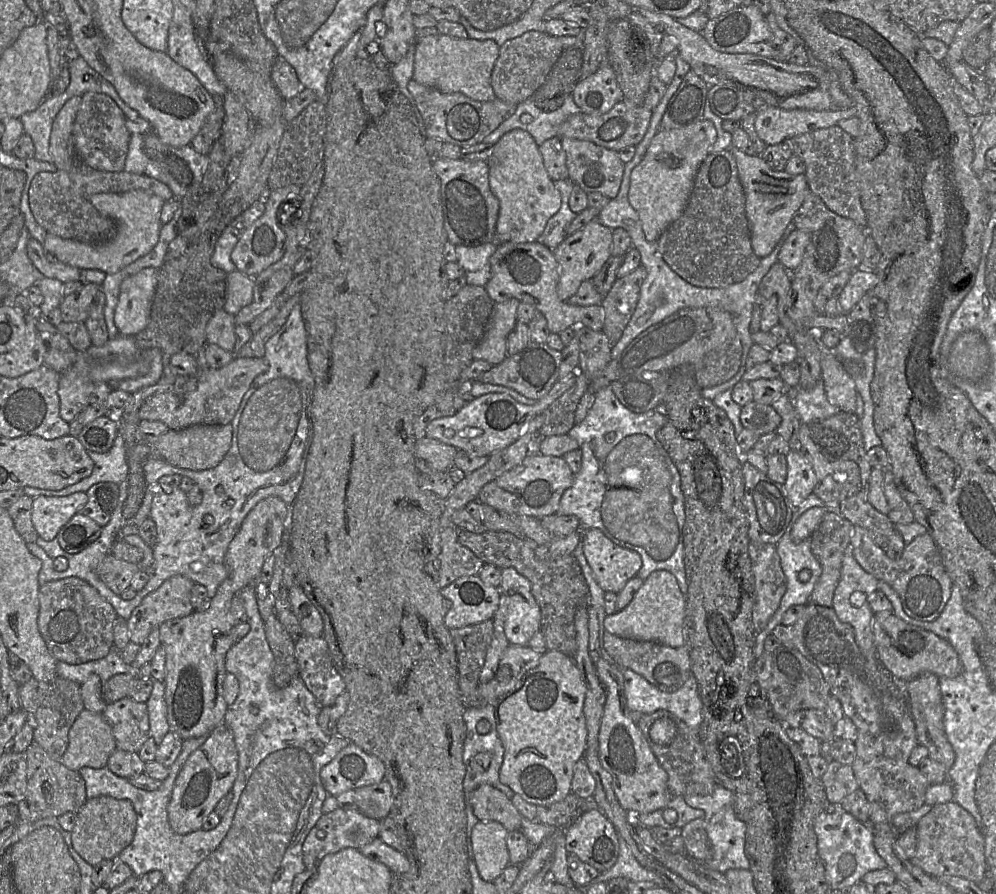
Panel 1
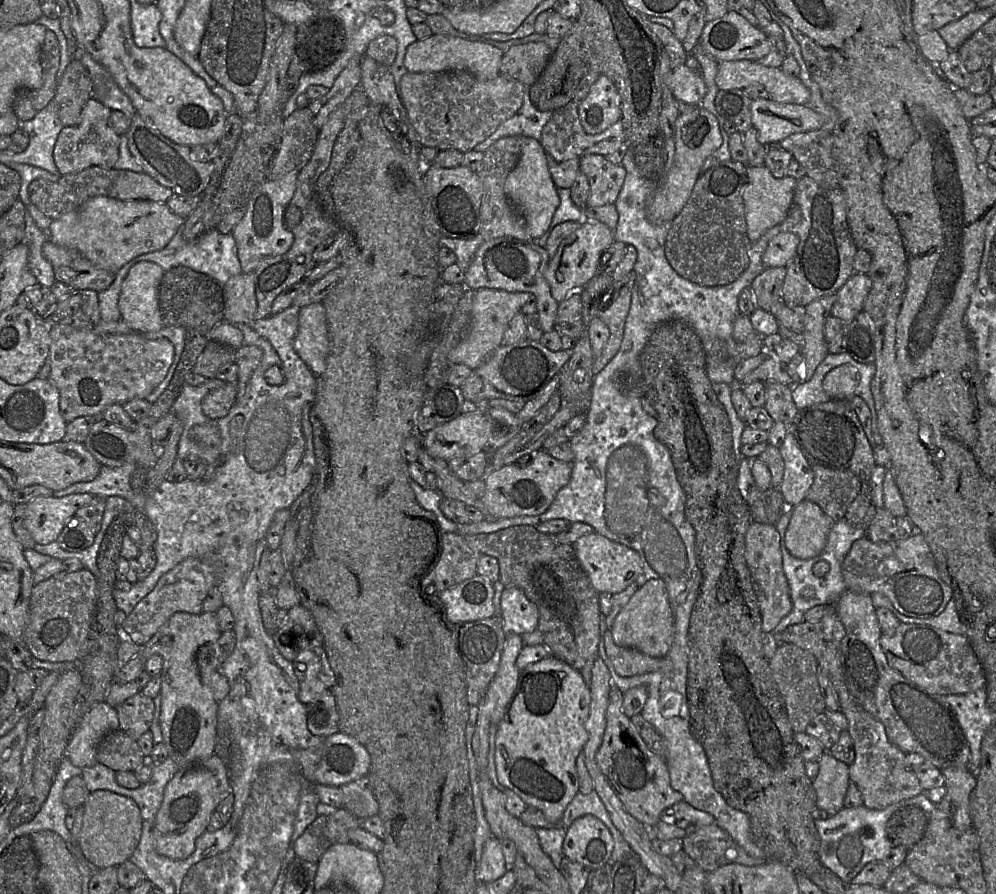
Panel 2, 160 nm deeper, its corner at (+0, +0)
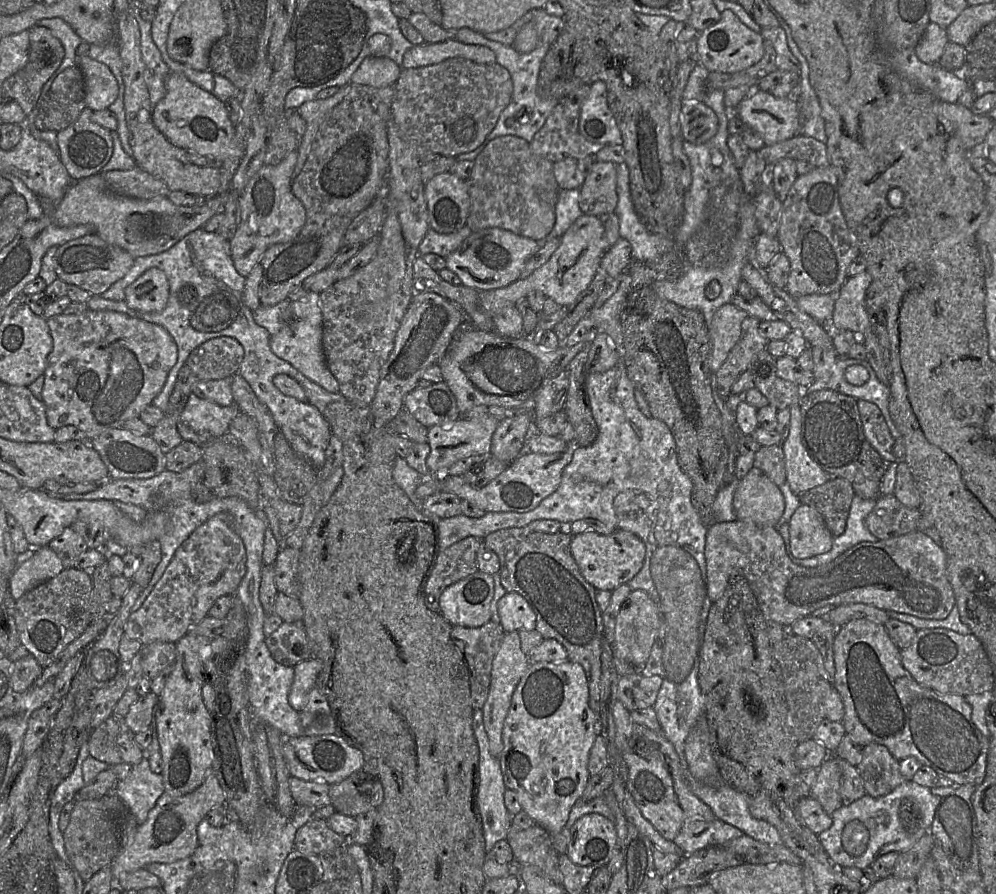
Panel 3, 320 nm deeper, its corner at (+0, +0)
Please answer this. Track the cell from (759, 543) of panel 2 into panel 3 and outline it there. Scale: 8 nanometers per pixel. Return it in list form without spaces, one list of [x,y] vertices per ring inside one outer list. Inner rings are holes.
[[[748,520],[712,523],[707,532],[705,559],[708,596],[714,603],[734,577],[744,577],[757,600],[766,621],[792,625],[801,617],[827,606],[863,603],[885,611],[908,614],[922,619],[945,619],[956,605],[947,575],[947,557],[941,546],[921,531],[875,542],[860,542],[833,561],[815,568],[794,564],[786,553],[778,528],[761,526]]]

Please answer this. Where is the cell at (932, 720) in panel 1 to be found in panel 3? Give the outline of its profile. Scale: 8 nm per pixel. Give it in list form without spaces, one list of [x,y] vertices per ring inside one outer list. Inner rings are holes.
[[[964,784],[954,787],[954,792],[943,797],[937,807],[930,833],[934,837],[955,868],[966,873],[980,871],[979,850],[977,843],[977,822],[971,803],[975,785]]]

